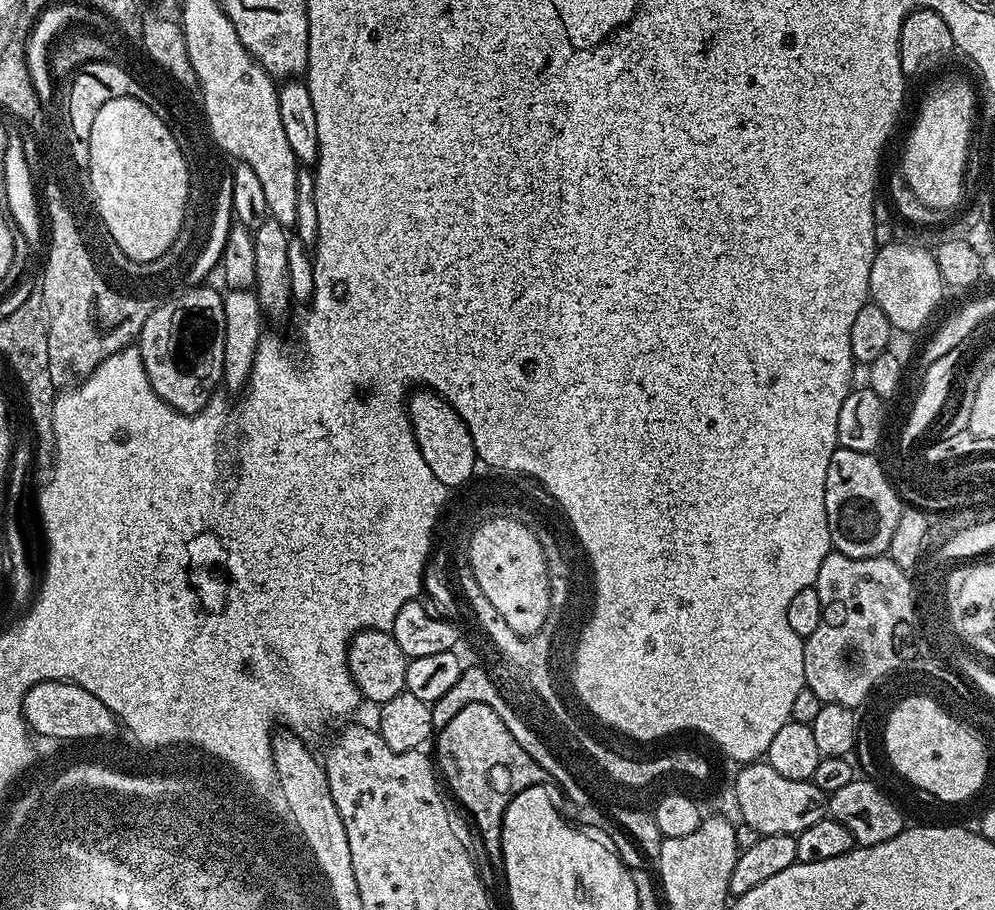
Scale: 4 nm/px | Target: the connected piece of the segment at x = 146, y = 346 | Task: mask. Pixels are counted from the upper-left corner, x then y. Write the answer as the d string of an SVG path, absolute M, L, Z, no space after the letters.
M207 286L189 287L168 298L164 305L153 307L150 318L146 318L146 326L142 326L138 337L138 347L142 354L142 362L146 374L150 378L150 386L174 410L194 416L206 407L213 399L212 392L224 379L224 339L226 338L226 314L224 298L218 291Z

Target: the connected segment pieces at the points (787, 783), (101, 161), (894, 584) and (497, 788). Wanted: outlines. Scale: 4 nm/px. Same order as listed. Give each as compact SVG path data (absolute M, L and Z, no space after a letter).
M748 762L741 768L744 769L737 774L736 784L734 784L739 819L754 826L754 829L758 830L761 836L769 836L770 834L796 836L802 830L806 830L806 826L814 826L814 822L825 819L828 811L828 796L822 790L818 790L818 786L813 784L811 780L786 778L783 774L778 774L778 770L774 770L774 766L770 766L767 762Z
M114 98L110 102L106 102L106 106L102 106L102 110L98 110L98 114L94 118L94 126L90 126L90 142L89 142L89 172L90 182L93 183L95 211L101 218L101 222L105 224L106 230L110 230L110 234L114 236L117 246L121 248L122 254L126 254L126 258L130 258L139 264L145 264L151 260L156 260L162 254L166 254L174 242L179 228L183 224L184 213L187 210L188 196L188 174L185 158L182 156L178 142L175 141L174 135L166 126L166 122L158 118L150 107L143 102L134 98Z
M830 551L822 558L814 585L822 602L822 622L818 630L804 640L804 682L818 694L821 704L841 704L859 709L860 703L884 684L882 677L889 669L897 668L914 651L914 594L912 576L903 572L886 554L874 558L850 558Z
M485 704L462 706L462 710L458 710L458 714L454 714L454 718L439 729L435 744L434 760L446 788L448 783L447 791L452 791L457 802L468 811L484 843L485 854L494 862L502 861L502 822L510 802L518 798L517 792L514 792L516 764L530 764L530 754L518 746L506 722L502 722L502 718L498 718L498 714Z

